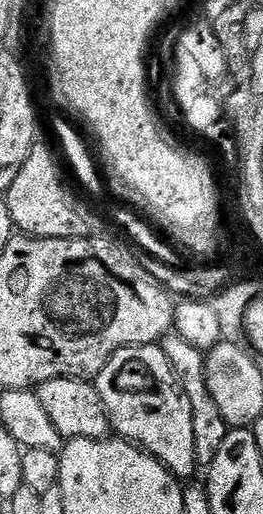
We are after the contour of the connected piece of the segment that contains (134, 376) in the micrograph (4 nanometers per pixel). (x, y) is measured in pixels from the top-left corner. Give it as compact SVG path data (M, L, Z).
M161 344L129 345L112 355L96 378L98 394L104 403L106 413L110 417L113 432L119 438L132 445L146 450L151 457L161 463L173 477L187 479L200 469L196 455L196 427L192 419L192 403L188 403L188 395L184 391L178 372L172 367L168 355L164 355Z

